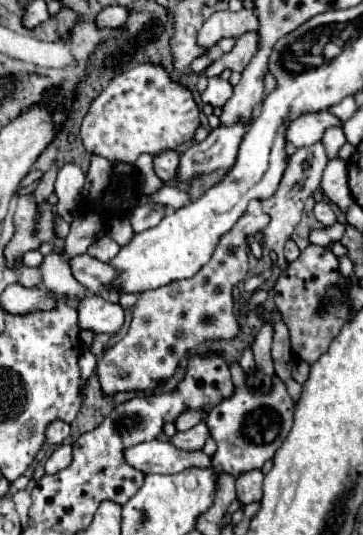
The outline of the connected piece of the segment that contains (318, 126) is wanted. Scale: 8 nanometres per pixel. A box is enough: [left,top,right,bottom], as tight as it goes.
[288,111,342,147]

